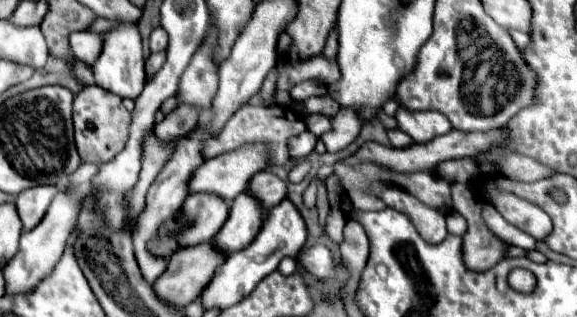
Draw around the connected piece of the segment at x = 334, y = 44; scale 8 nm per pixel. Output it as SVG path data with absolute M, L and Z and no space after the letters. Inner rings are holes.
M335 25L333 31L329 31L329 39L327 39L327 43L325 43L323 55L331 59L331 57L337 55L337 49L339 49L339 33L337 33L337 25Z

